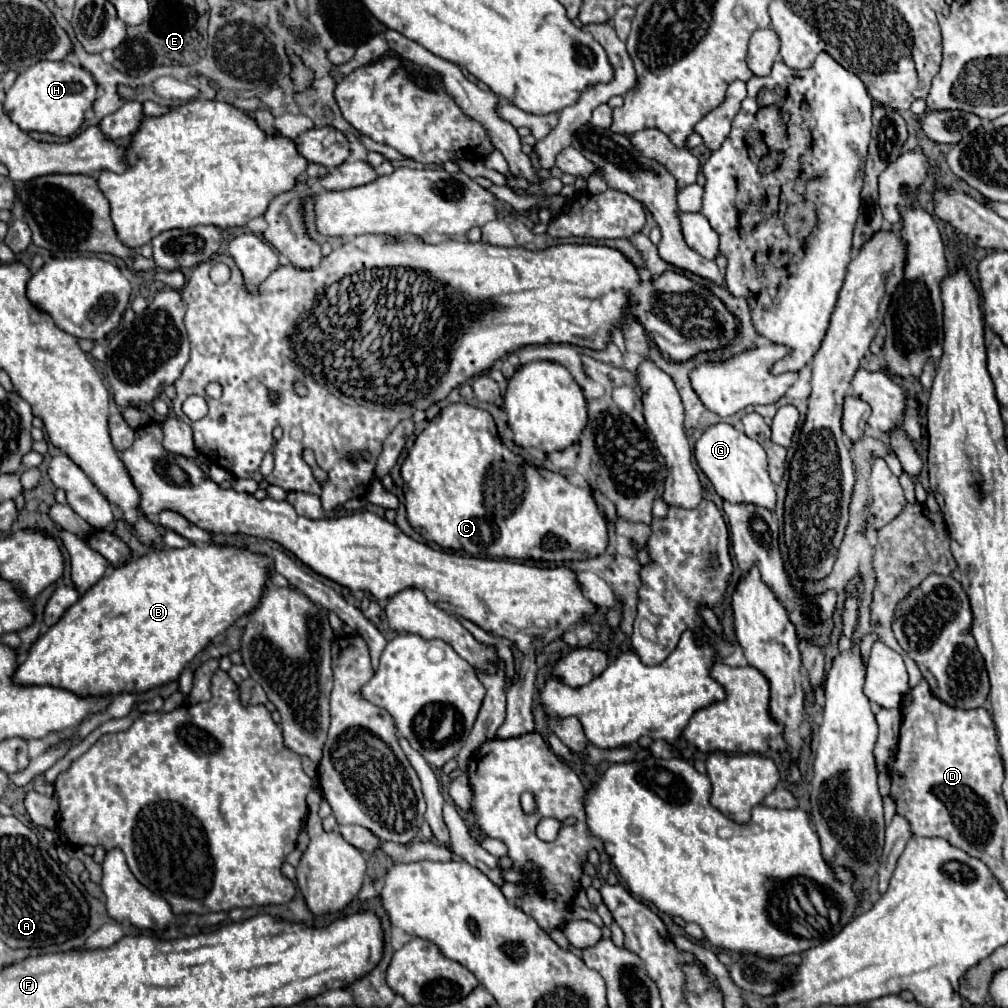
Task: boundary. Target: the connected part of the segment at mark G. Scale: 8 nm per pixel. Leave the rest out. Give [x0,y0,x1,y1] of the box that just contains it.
[694,422,776,510]

